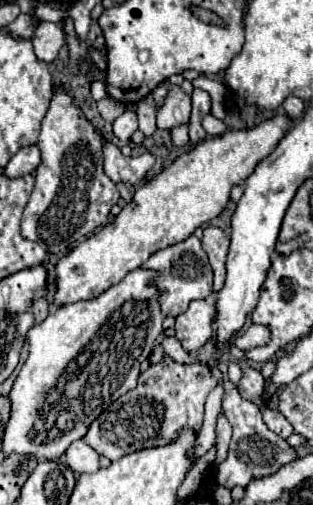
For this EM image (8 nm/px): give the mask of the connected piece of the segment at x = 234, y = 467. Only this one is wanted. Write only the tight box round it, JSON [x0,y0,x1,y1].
[217,376,297,488]

